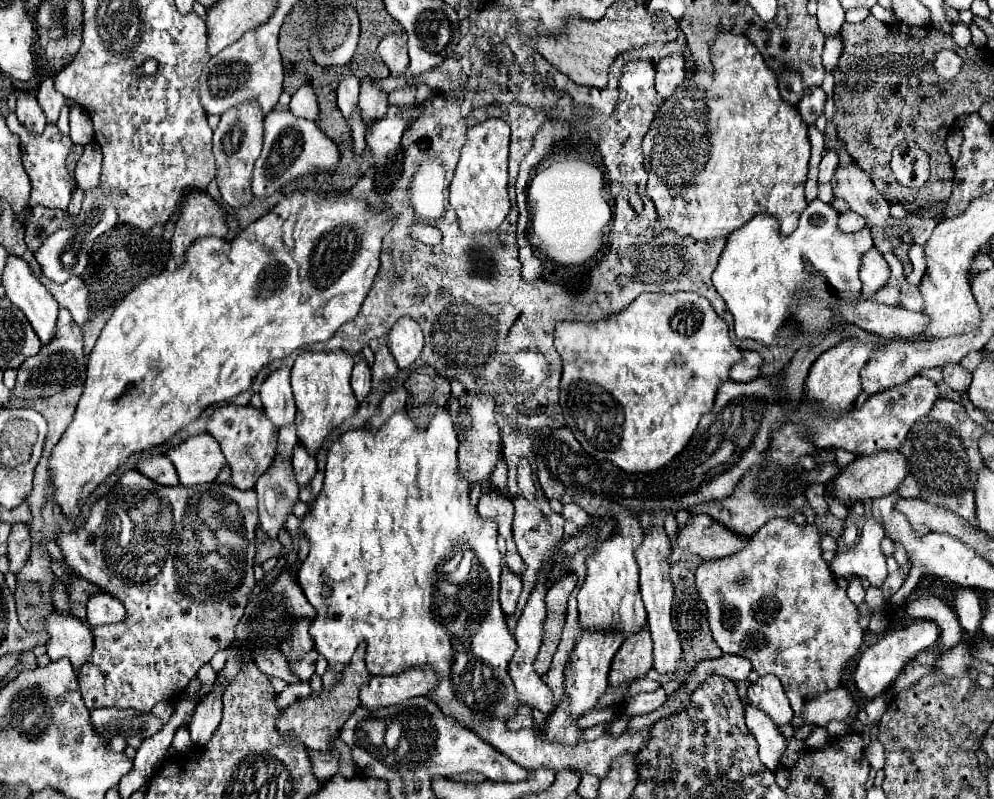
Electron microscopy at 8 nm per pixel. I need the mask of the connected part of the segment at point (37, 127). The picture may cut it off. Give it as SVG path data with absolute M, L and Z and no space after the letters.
M22 92L18 96L18 106L16 106L16 116L20 120L20 124L24 124L30 132L34 134L42 134L44 126L46 126L46 116L38 106L38 100L34 94Z

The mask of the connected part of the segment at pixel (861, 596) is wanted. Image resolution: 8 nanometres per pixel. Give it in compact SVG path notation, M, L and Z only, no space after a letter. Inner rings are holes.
M852 577L849 581L849 585L847 588L847 595L849 599L855 604L859 605L865 599L865 590L860 582L860 579L857 577ZM854 592L858 594L858 596L854 596Z

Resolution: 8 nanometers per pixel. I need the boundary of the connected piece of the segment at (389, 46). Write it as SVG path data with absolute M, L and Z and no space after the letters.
M390 34L386 36L380 46L378 54L382 56L384 64L390 68L392 76L398 76L408 66L408 48L406 48L406 36L404 34Z

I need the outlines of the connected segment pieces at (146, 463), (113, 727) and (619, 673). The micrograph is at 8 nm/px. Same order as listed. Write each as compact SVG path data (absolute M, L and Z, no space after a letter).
M142 456L138 464L138 472L142 472L150 480L164 484L164 486L180 484L176 468L168 456Z
M94 708L90 710L90 724L102 742L110 742L114 734L126 740L130 736L142 740L150 738L162 728L164 722L160 722L156 716L142 716L142 712L136 712L132 708Z
M648 628L632 634L622 642L618 652L614 654L608 682L610 686L620 686L624 682L632 682L642 678L652 668L652 638Z

